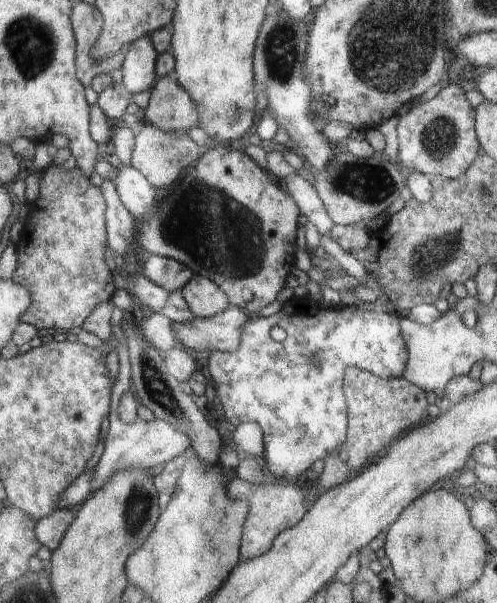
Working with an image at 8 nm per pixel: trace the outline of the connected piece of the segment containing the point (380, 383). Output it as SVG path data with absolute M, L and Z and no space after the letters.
M348 367L344 375L345 383L344 396L348 399L349 411L349 443L347 445L347 463L348 469L353 473L357 472L373 463L379 461L379 453L385 451L393 441L401 437L401 433L409 427L419 425L421 419L427 417L427 399L423 388L416 387L403 377L394 379L384 379L376 376L369 371L361 368Z

